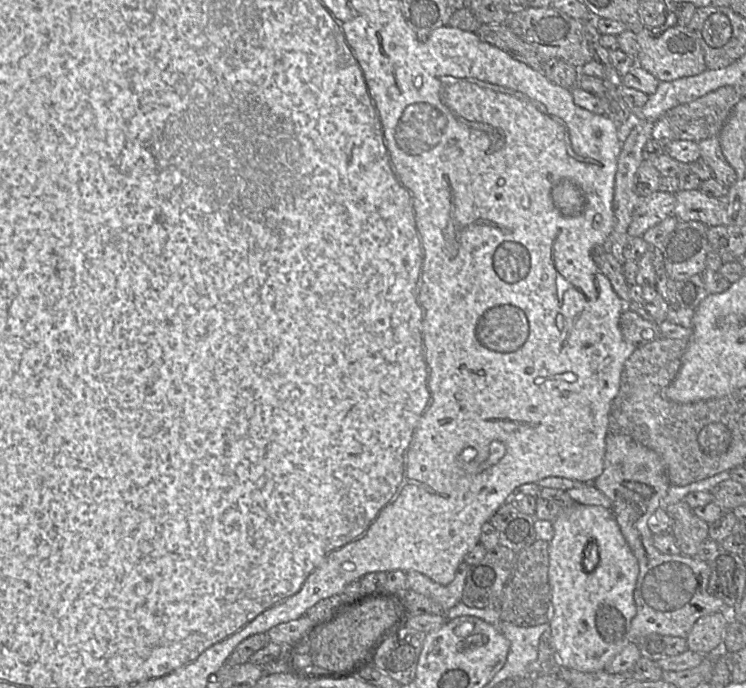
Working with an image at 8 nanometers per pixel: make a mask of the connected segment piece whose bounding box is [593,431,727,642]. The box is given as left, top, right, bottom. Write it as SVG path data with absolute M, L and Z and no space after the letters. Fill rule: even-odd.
M611 431L606 435L605 446L603 472L594 480L593 484L610 499L614 517L639 565L639 574L633 592L636 613L631 620L627 639L632 642L651 633L686 638L700 617L719 612L727 606L721 599L708 592L710 568L707 562L696 556L665 554L653 544L654 534L649 529L648 520L655 510L662 506L662 499L671 485L661 457L632 438Z

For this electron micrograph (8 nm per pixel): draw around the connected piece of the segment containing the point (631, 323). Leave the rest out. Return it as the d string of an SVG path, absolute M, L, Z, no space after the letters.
M627 307L620 315L619 327L624 338L635 347L662 337L658 322L646 320Z

